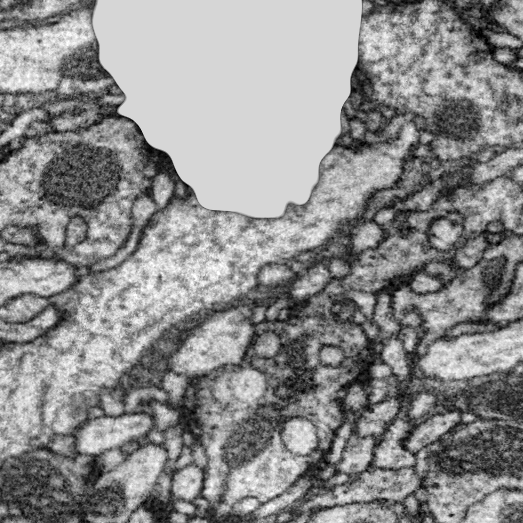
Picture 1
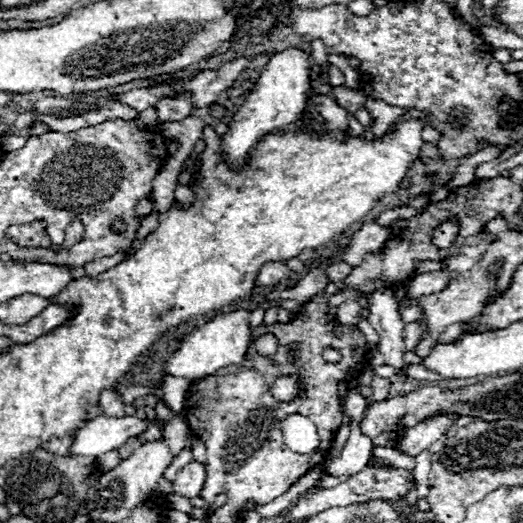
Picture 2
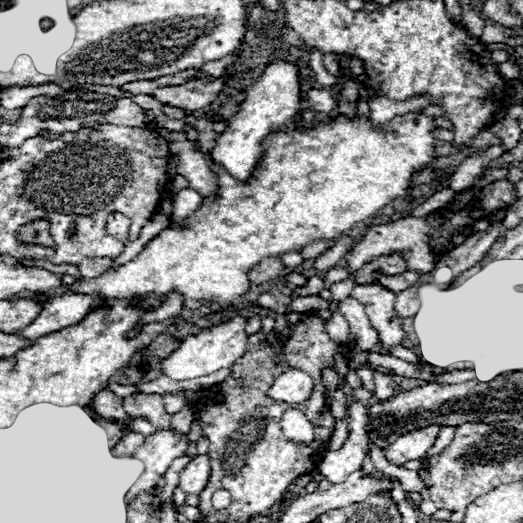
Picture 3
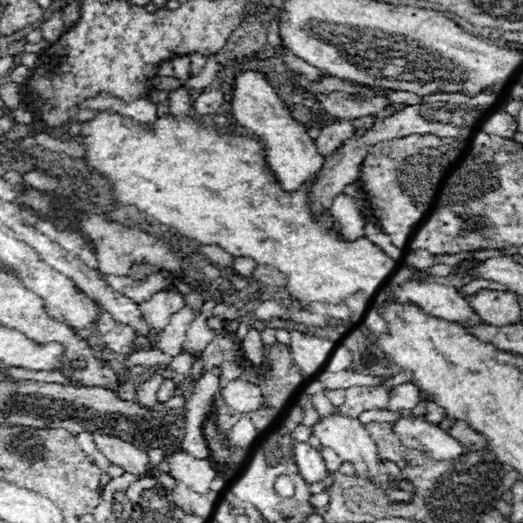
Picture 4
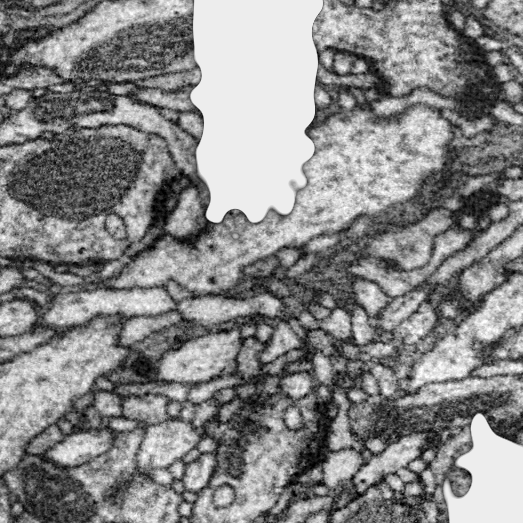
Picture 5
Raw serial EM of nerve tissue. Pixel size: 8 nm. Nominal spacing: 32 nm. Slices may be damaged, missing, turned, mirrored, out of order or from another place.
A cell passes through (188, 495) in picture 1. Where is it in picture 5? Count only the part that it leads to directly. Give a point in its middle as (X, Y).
(199, 474)

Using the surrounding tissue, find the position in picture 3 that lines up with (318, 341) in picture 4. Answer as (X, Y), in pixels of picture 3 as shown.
(214, 334)

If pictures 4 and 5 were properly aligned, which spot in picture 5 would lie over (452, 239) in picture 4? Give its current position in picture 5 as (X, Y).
(57, 248)

